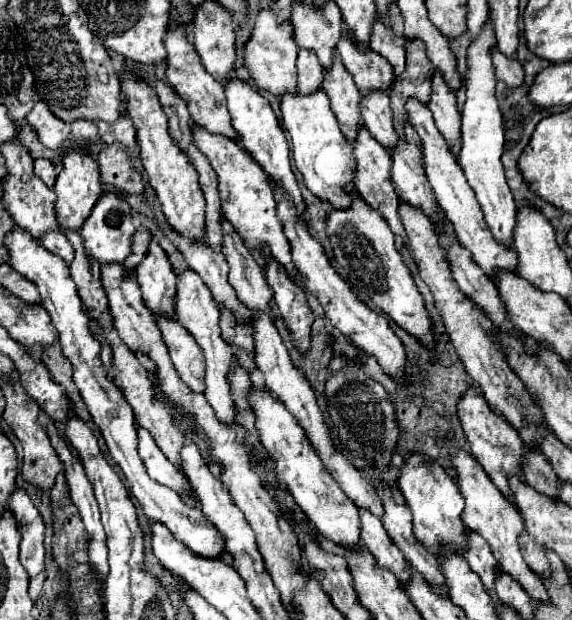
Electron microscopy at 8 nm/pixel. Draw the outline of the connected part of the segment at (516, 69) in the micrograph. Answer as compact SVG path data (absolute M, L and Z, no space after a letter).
M498 49L492 53L498 81L504 81L508 87L520 87L524 83L524 69L516 59L504 57Z

